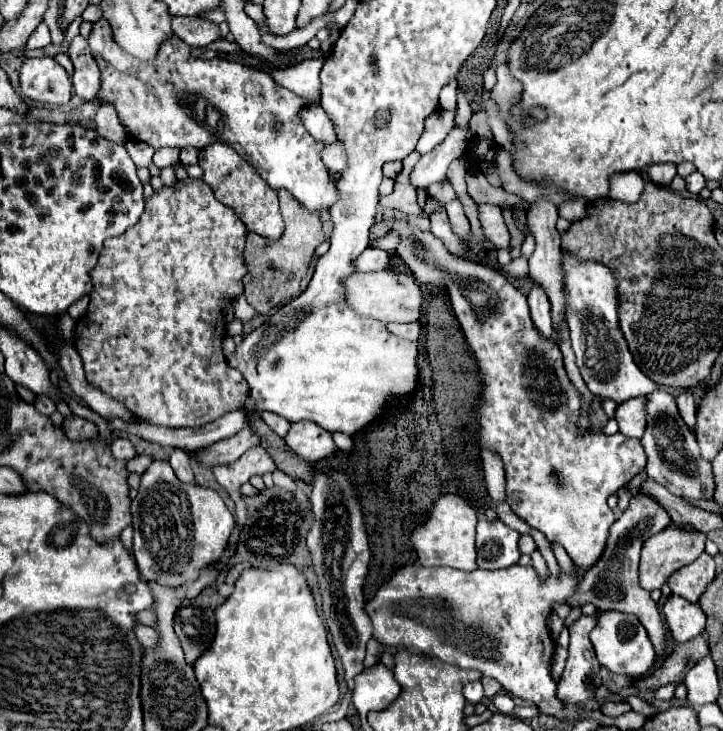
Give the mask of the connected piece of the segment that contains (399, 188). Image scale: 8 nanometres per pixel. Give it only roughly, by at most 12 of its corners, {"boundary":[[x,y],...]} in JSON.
{"boundary":[[416,150],[404,158],[396,178],[394,192],[380,196],[382,208],[404,214],[424,212],[416,202],[416,190],[408,174],[418,162]]}

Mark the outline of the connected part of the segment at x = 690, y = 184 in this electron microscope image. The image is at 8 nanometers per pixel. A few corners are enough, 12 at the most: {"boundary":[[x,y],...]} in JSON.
{"boundary":[[700,172],[686,178],[686,190],[694,196],[706,186]]}

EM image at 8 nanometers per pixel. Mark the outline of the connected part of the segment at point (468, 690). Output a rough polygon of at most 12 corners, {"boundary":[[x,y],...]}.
{"boundary":[[468,682],[464,698],[478,704],[484,698],[482,682]]}

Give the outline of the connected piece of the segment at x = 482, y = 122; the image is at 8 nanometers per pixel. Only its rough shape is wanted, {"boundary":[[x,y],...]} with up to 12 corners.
{"boundary":[[482,110],[470,118],[470,130],[481,138],[492,136]]}

